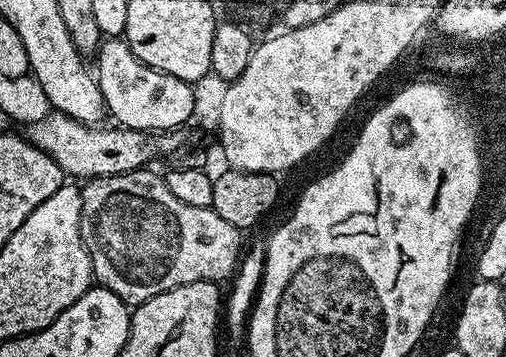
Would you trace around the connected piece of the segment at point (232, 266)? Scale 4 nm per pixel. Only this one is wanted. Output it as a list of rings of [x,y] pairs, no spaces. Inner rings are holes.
[[[144,167],[136,169],[133,173],[118,173],[117,175],[109,175],[108,177],[93,177],[82,186],[81,239],[85,243],[87,254],[91,260],[91,272],[94,280],[102,288],[113,291],[122,301],[128,303],[148,301],[149,299],[153,299],[153,295],[161,295],[165,291],[173,291],[173,287],[181,287],[185,283],[197,283],[198,281],[223,283],[223,280],[227,276],[230,278],[236,272],[237,266],[240,264],[241,247],[239,251],[239,237],[241,237],[241,230],[233,227],[233,223],[225,223],[225,219],[221,219],[221,215],[217,215],[212,208],[189,207],[189,203],[181,203],[181,199],[176,199],[173,191],[169,191],[166,180],[160,174],[158,177],[157,174],[150,173],[149,170],[150,168]]]

